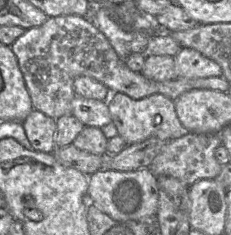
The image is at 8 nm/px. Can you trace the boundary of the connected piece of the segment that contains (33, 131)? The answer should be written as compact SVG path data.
M32 110L22 122L25 134L35 151L53 153L55 150L56 122L38 110Z

